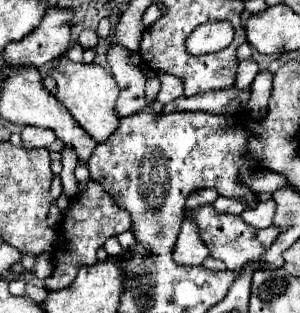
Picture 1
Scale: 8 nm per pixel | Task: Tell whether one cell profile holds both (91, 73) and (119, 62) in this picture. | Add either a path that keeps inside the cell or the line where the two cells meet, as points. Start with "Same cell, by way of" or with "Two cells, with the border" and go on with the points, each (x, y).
Two cells, with the border (108, 68), (120, 89), (120, 95), (115, 103), (115, 113), (119, 117)

